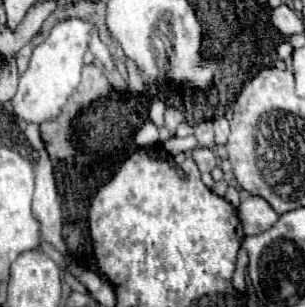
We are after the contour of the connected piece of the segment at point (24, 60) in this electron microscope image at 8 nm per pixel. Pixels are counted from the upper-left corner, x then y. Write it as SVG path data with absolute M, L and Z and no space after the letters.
M26 45L26 47L22 47L20 51L18 51L18 57L16 57L16 65L18 65L18 73L22 75L24 71L26 71L26 67L28 67L28 61L30 61L30 53L32 53L32 47L30 45Z

